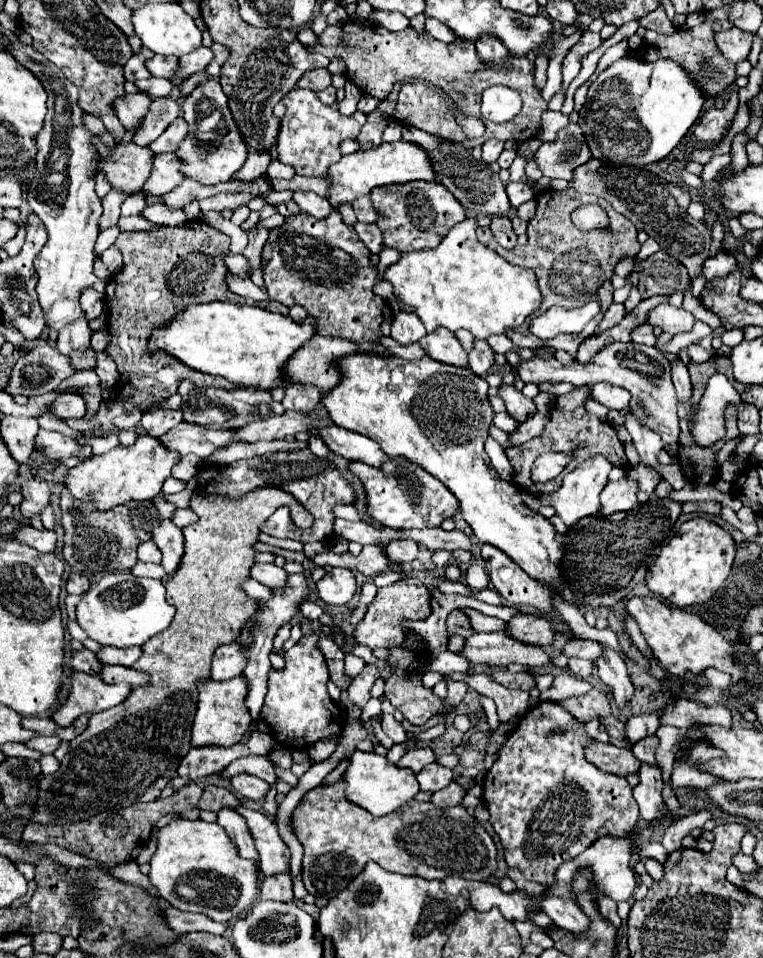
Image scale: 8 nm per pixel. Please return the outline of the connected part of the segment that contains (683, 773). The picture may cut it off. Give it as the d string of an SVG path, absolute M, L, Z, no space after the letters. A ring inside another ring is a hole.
M674 761L674 771L672 771L672 785L676 787L698 787L698 789L708 789L718 783L722 783L722 777L710 775L710 773L700 773L700 769L686 767L684 763Z

